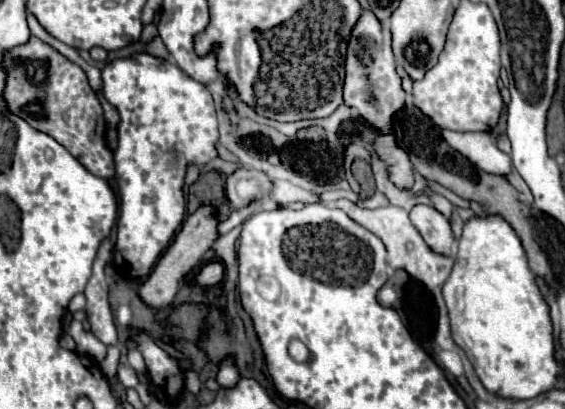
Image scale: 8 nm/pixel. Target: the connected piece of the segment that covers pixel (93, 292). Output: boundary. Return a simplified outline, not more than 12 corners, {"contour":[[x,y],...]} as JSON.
{"contour":[[103,240],[85,286],[91,332],[117,344],[117,328],[107,302],[105,264],[113,244]]}

